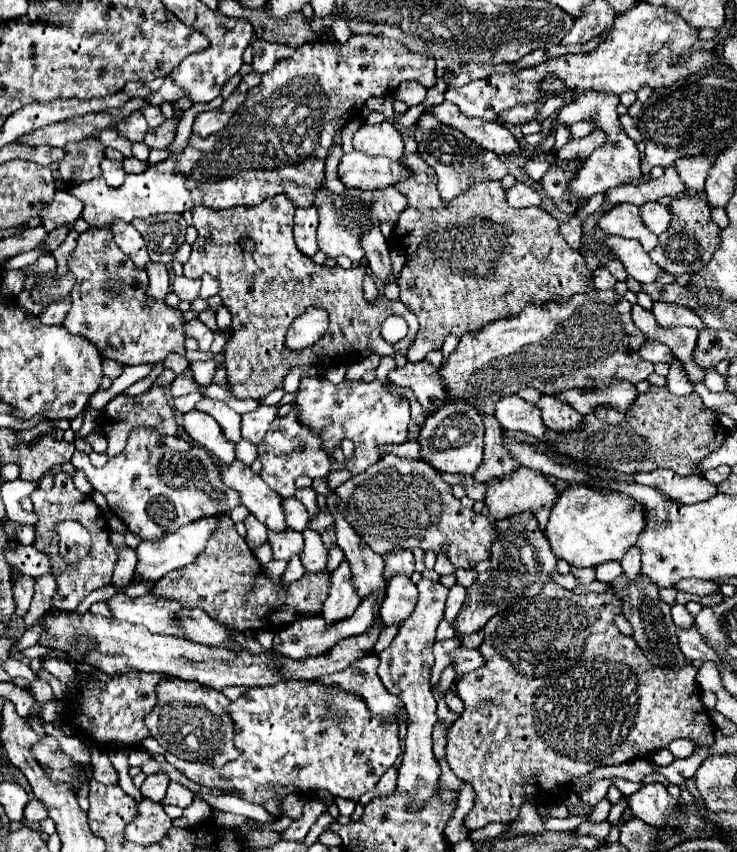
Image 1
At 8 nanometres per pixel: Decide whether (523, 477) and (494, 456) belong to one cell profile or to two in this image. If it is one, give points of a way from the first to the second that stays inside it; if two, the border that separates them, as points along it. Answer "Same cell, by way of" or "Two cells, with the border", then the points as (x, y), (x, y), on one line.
Two cells, with the border (485, 485), (490, 478), (506, 476), (506, 474), (510, 474), (510, 472), (514, 472), (514, 470), (520, 467)

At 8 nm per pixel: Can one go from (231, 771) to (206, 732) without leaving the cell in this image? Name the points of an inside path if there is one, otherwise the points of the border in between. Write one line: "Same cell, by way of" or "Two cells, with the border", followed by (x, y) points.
Two cells, with the border (192, 761), (211, 761), (214, 766), (221, 767), (227, 761), (238, 758), (239, 750), (233, 743), (234, 725), (231, 723), (231, 719)

